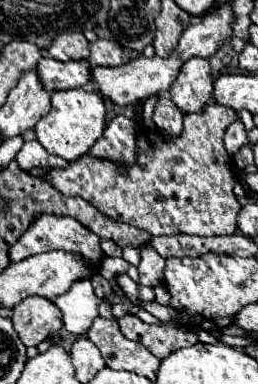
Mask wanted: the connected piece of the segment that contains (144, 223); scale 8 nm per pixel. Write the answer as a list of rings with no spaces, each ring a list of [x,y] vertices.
[[[209,104],[199,114],[187,114],[183,118],[183,134],[171,138],[171,142],[165,142],[155,130],[141,132],[137,138],[139,160],[127,172],[109,160],[95,160],[83,154],[69,168],[53,168],[45,180],[61,194],[79,196],[109,218],[137,226],[153,236],[235,234],[241,206],[233,194],[233,162],[223,146],[223,134],[235,120],[237,112],[233,108]]]

